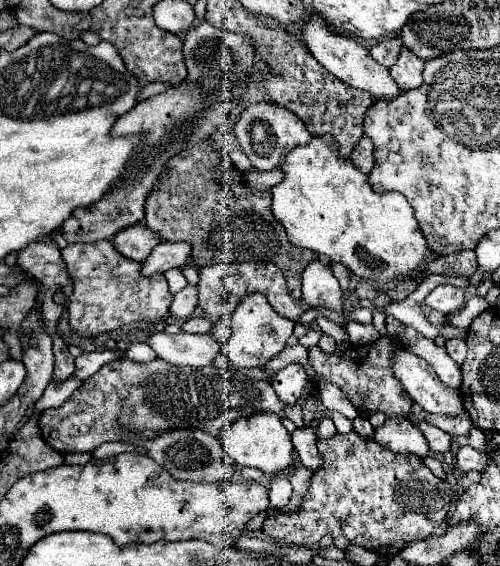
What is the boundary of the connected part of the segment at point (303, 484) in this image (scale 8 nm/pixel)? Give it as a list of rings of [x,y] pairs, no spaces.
[[[297,464],[289,474],[287,474],[287,478],[289,478],[289,482],[293,484],[293,494],[291,494],[291,500],[289,500],[289,504],[285,506],[285,508],[281,508],[281,510],[273,510],[273,508],[267,508],[265,510],[265,514],[267,516],[271,516],[271,514],[279,514],[279,512],[283,512],[283,514],[291,514],[291,512],[295,512],[295,510],[299,510],[299,506],[303,504],[303,498],[305,498],[305,494],[309,492],[309,484],[311,484],[311,472],[307,470],[307,468],[303,468],[301,464]]]

